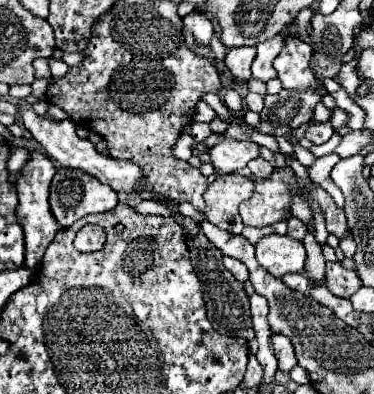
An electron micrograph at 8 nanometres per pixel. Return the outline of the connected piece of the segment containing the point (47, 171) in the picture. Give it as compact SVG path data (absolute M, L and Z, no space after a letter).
M32 151L32 159L20 169L22 177L16 183L16 191L18 191L18 209L16 209L16 219L20 223L20 227L24 229L24 241L26 241L26 261L24 265L30 271L36 271L36 267L40 267L40 261L44 257L44 249L48 249L48 245L52 243L52 237L60 231L60 225L56 225L56 217L52 217L52 209L48 203L48 189L50 189L50 181L56 173L54 163L38 153Z

